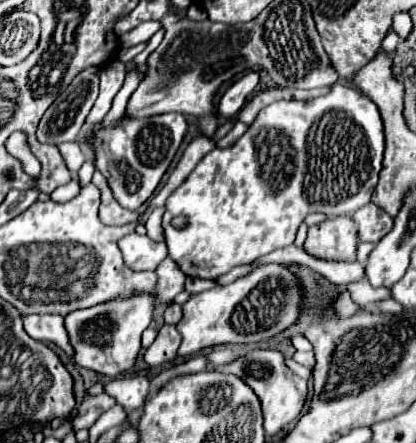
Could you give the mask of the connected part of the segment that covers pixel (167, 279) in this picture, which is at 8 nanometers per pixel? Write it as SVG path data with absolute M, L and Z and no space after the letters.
M167 257L159 267L157 267L157 289L155 289L155 295L159 301L165 301L165 303L171 303L173 297L177 293L183 291L183 283L185 283L185 275L183 271L179 271L179 267L175 267L173 259Z

